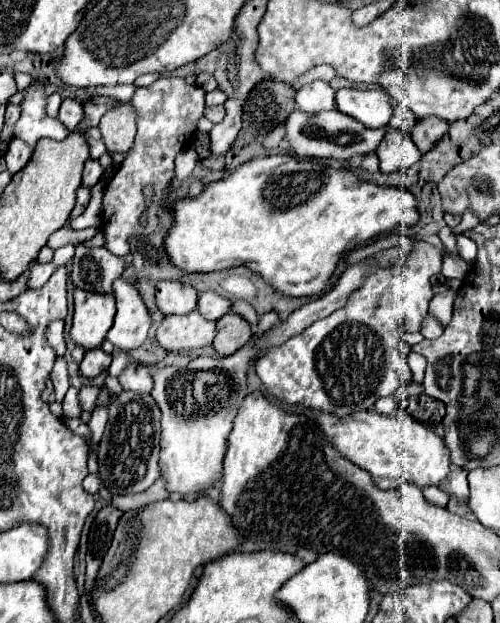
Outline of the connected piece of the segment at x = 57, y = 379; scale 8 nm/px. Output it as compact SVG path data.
M61 356L55 358L55 366L53 366L53 372L51 372L51 382L55 386L55 400L63 402L63 396L69 388L69 382L67 382L67 364Z

